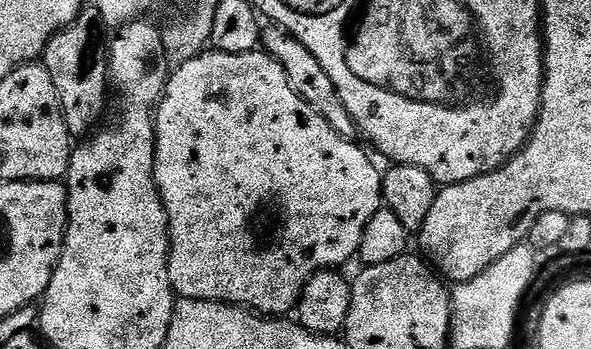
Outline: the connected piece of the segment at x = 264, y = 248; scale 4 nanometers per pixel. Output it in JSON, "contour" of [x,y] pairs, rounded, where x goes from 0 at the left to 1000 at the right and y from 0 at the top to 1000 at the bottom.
{"contour":[[[437,138],[409,155],[384,149],[342,149],[325,166],[311,169],[308,189],[291,203],[279,241],[279,266],[262,307],[262,358],[266,364],[266,421],[262,424],[262,516],[272,553],[272,570],[286,633],[286,799],[294,845],[306,854],[328,854],[345,865],[386,865],[391,877],[406,877],[426,888],[442,905],[482,905],[501,880],[509,857],[513,825],[526,791],[541,774],[577,768],[582,751],[606,736],[604,713],[614,688],[614,653],[621,630],[646,599],[645,562],[646,490],[609,430],[602,404],[574,390],[526,298],[514,292],[492,252],[486,206],[447,140]]]}

